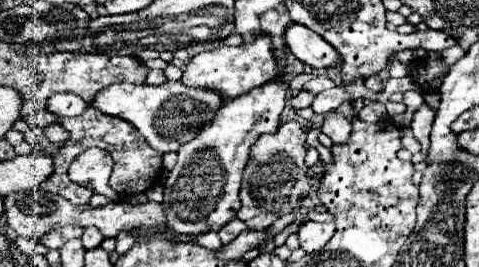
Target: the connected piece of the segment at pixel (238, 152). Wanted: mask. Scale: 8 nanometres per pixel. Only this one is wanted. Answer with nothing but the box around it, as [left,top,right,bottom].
[161,78,287,234]

